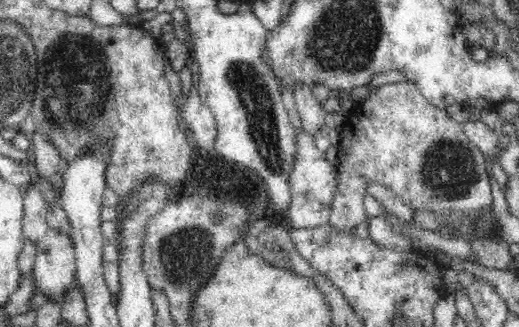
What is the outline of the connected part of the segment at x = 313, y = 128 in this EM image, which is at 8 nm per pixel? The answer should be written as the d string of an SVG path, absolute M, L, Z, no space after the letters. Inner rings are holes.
M295 86L293 97L297 103L296 108L301 118L302 128L306 132L316 136L323 130L328 130L325 124L328 112L324 109L323 104L314 98L309 86Z

